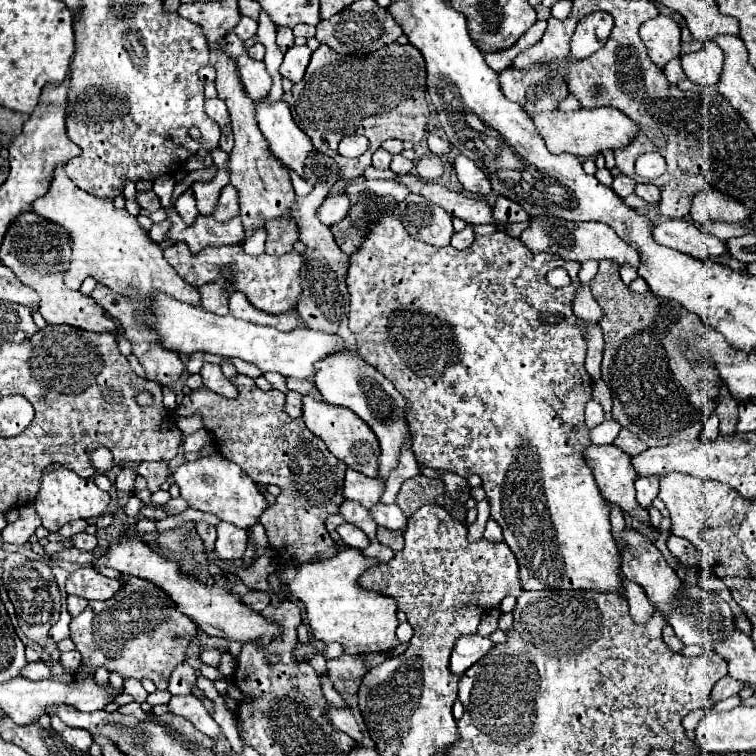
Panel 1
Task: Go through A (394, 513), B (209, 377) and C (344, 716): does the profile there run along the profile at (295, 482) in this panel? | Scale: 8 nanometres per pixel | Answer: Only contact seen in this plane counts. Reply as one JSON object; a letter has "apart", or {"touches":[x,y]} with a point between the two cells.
{"A":"apart","B":{"touches":[222,395]},"C":"apart"}

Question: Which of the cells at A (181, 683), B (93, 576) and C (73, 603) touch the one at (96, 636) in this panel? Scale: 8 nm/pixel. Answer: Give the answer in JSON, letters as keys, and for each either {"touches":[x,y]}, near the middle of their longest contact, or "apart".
{"A":{"touches":[171,671]},"B":{"touches":[108,598]},"C":{"touches":[82,610]}}

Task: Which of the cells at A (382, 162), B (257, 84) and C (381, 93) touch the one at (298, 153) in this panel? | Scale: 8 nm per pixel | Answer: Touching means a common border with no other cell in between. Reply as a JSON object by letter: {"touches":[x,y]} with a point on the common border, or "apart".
{"A":"apart","B":{"touches":[261,97]},"C":{"touches":[296,123]}}

